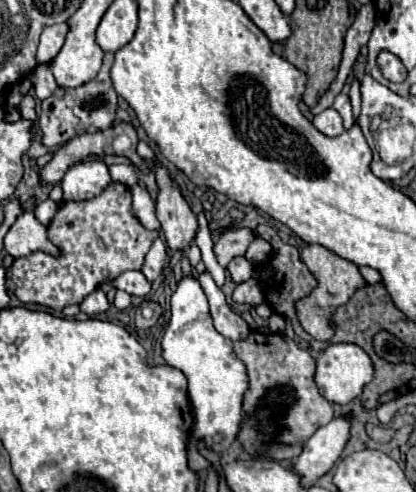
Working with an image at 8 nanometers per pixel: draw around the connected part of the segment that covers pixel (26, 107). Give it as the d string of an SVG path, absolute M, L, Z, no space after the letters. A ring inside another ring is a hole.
M24 95L20 105L18 105L18 111L22 115L22 119L28 119L28 121L34 121L36 119L36 113L34 113L34 97L32 95Z

